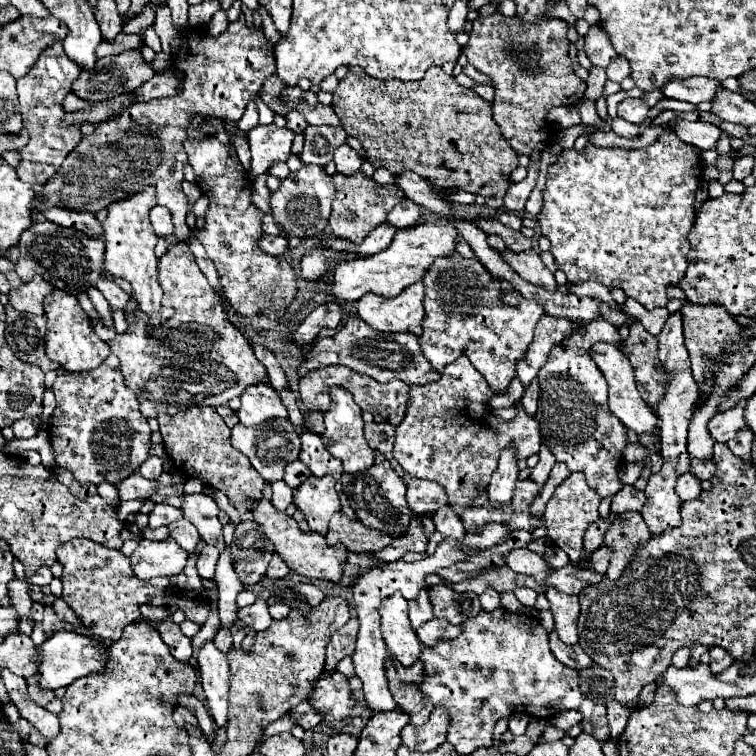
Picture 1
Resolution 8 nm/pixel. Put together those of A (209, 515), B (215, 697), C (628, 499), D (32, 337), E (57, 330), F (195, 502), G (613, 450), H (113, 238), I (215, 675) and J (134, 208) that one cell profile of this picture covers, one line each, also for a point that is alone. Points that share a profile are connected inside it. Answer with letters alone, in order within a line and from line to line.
A F
B I
C
D
E
G
H J

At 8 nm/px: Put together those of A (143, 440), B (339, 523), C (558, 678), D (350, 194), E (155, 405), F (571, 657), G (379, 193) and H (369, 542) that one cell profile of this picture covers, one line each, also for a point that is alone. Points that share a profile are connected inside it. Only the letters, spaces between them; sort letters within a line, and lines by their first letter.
A
B H
C
D G
E
F

